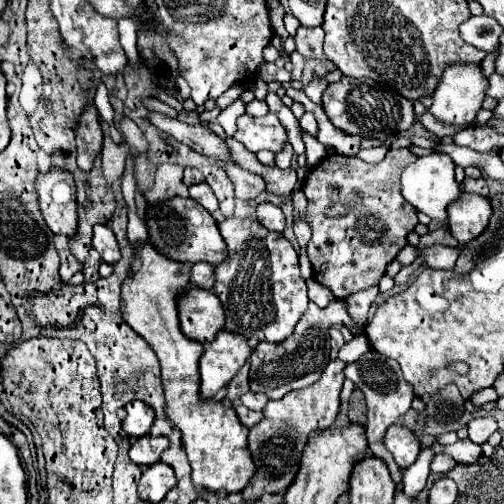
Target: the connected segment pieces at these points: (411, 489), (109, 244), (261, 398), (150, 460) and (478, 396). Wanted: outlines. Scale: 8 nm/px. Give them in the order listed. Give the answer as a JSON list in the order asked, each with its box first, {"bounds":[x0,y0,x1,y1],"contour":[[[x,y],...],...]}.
[{"bounds":[403,448,435,498],"contour":[[[421,448],[417,460],[403,470],[403,490],[407,492],[409,498],[415,498],[423,488],[425,488],[425,480],[431,474],[431,462],[435,458],[433,448]]]},{"bounds":[93,224,121,264],"contour":[[[99,224],[93,228],[93,248],[101,254],[101,260],[105,260],[107,264],[115,264],[121,258],[119,244],[109,226]]]},{"bounds":[241,392,269,410],"contour":[[[247,392],[241,396],[241,402],[249,408],[249,410],[263,410],[265,404],[269,402],[269,398],[265,394],[255,394],[255,392]]]},{"bounds":[129,436,169,466],"contour":[[[141,436],[133,442],[131,450],[129,450],[129,456],[135,464],[139,466],[151,466],[155,462],[159,462],[161,458],[161,452],[169,448],[169,438],[167,436]]]},{"bounds":[469,388,499,408],"contour":[[[483,388],[483,390],[479,390],[479,392],[475,392],[471,398],[469,398],[469,402],[475,406],[475,408],[481,408],[483,404],[487,404],[487,402],[495,402],[499,396],[497,396],[497,392],[493,390],[493,388]]]}]

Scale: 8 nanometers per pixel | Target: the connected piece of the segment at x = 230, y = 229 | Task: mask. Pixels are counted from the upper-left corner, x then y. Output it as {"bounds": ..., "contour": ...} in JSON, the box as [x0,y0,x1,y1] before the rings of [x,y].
{"bounds":[213,216,309,342],"contour":[[[231,216],[219,224],[219,230],[227,242],[229,258],[215,268],[213,290],[225,308],[225,330],[259,342],[285,340],[309,304],[295,248],[283,234],[263,228],[257,218]]]}

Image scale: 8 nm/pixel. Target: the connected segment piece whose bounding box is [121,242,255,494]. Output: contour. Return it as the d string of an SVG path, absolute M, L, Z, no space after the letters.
M141 242L133 250L137 268L123 282L123 320L135 328L139 336L151 346L161 364L161 380L165 392L165 414L173 428L181 432L183 450L187 452L189 464L193 468L191 480L197 488L241 492L251 476L255 474L255 464L247 448L249 430L239 422L235 408L221 400L203 398L199 392L199 358L205 352L201 342L187 338L179 326L177 300L183 290L189 288L191 264L177 262L161 254L151 242Z

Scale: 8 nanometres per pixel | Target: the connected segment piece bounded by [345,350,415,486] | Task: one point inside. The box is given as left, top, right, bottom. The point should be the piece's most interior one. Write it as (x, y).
(388, 395)

